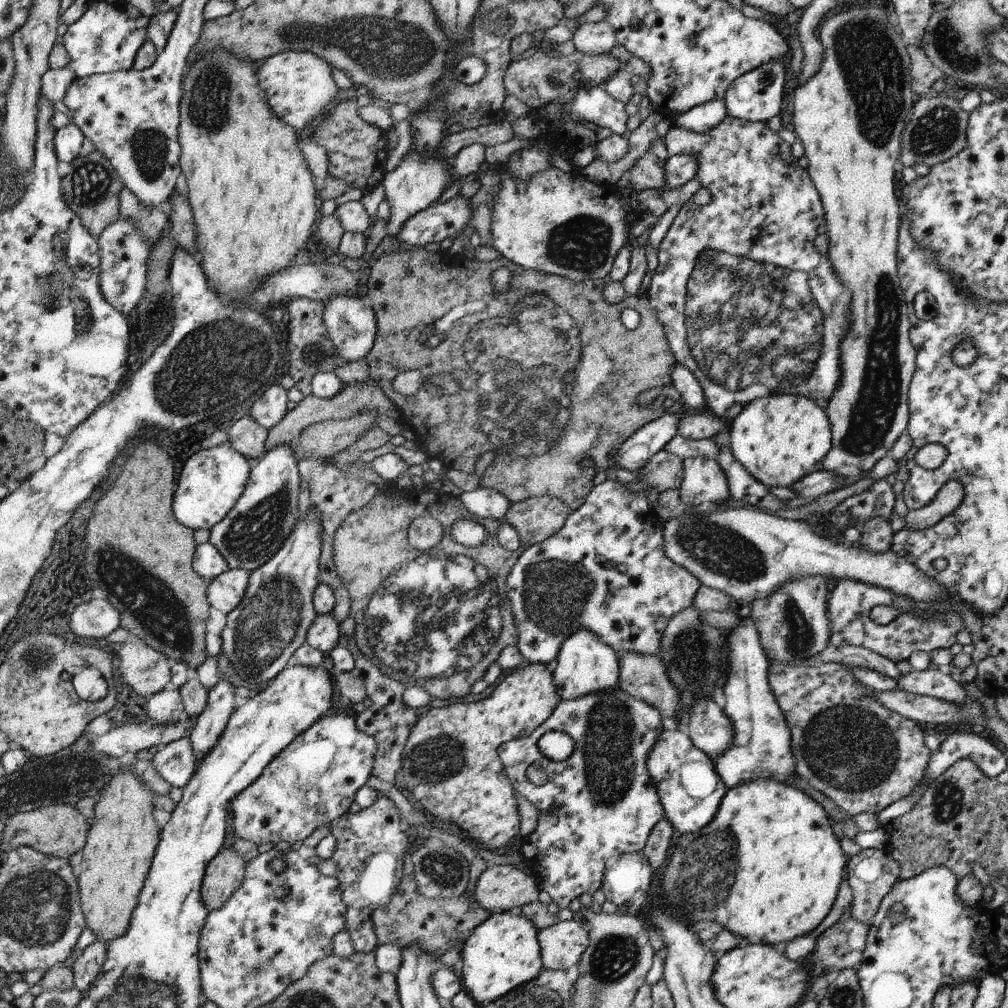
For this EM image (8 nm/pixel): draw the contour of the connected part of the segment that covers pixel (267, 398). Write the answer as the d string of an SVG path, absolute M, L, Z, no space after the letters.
M272 384L270 388L255 402L249 416L260 426L270 430L286 416L288 410L287 390L281 384Z

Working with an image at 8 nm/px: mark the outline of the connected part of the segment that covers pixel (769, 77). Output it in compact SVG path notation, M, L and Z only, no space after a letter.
M766 63L754 71L747 72L746 75L736 79L734 85L726 92L724 100L727 114L742 120L767 123L782 110L784 84L786 84L786 70L782 64Z

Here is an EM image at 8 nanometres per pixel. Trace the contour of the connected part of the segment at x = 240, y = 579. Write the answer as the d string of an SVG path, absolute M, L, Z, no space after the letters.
M229 568L209 584L208 600L216 610L228 614L240 604L248 583L247 570Z

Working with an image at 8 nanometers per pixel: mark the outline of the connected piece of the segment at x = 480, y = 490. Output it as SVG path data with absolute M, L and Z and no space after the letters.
M489 484L481 485L472 491L457 493L466 508L480 518L499 520L512 505L509 498L491 488Z

